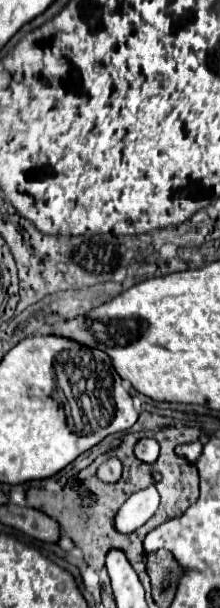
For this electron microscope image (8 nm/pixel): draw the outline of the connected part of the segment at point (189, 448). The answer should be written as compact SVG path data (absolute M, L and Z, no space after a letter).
M195 441L195 443L185 443L185 445L179 445L179 447L175 449L175 453L177 453L179 457L187 459L189 463L195 463L195 461L197 461L197 457L201 455L201 449L203 449L203 445L201 445L199 441Z

